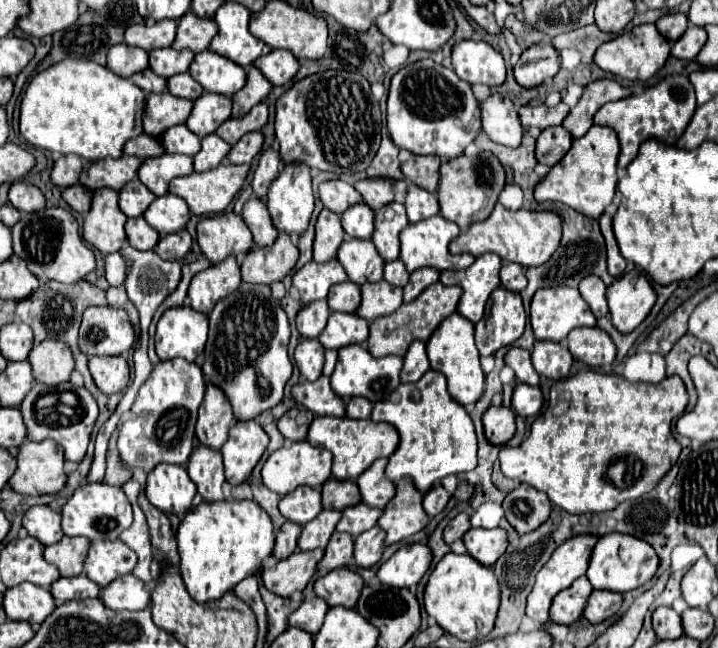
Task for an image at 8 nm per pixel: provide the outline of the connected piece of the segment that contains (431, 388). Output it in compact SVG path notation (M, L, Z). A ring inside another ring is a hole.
M429 370L419 382L399 384L391 396L375 402L371 412L373 422L387 422L399 432L399 446L389 456L387 478L397 482L405 476L413 478L415 488L425 494L433 484L449 474L469 472L477 466L477 436L465 408L447 392L447 382L441 372Z

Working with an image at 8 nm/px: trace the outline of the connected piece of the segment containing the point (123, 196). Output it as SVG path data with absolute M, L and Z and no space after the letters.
M137 178L131 180L127 188L119 190L119 206L129 218L141 216L153 200L155 200L155 194L147 186L143 186Z

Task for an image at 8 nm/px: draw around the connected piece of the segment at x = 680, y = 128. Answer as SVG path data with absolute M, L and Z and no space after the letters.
M671 76L661 80L659 84L651 86L643 94L635 94L617 102L603 104L595 114L597 126L609 126L617 132L621 142L621 154L619 154L619 168L627 168L631 160L637 156L637 150L641 142L653 138L663 144L675 144L679 136L685 132L691 116L695 112L695 90L687 76Z

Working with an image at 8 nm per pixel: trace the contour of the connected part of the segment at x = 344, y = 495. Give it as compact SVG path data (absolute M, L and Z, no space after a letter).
M329 478L321 488L321 496L323 496L323 508L331 510L343 510L361 502L359 488L353 480Z

